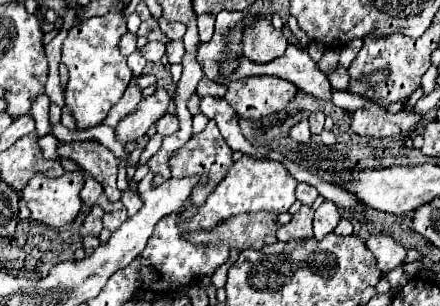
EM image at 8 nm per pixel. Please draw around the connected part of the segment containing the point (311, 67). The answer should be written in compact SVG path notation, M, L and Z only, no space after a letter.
M288 44L286 52L280 58L276 58L272 64L252 64L250 60L240 58L240 68L228 80L262 76L262 74L284 78L292 82L296 88L316 98L330 100L330 84L326 74L318 70L318 66L312 62L306 50L300 50L294 44Z

